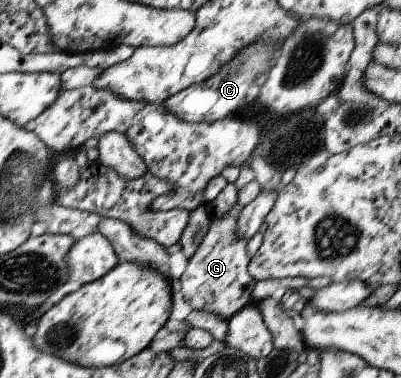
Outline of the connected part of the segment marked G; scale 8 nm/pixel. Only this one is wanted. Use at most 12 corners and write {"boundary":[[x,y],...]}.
{"boundary":[[237,201],[180,278],[192,310],[229,320],[253,300]]}

